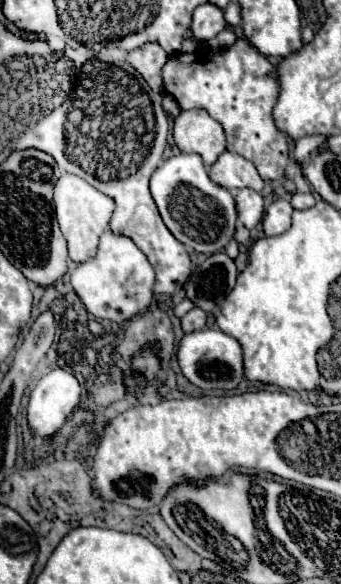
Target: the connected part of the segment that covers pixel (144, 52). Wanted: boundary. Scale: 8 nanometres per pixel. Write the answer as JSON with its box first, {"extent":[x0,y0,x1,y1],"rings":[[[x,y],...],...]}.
{"extent":[126,42,166,92],"rings":[[[148,42],[132,52],[128,52],[126,60],[142,74],[142,78],[148,82],[148,86],[154,92],[162,92],[162,78],[160,78],[160,68],[166,62],[166,52],[160,48],[160,44]]]}

